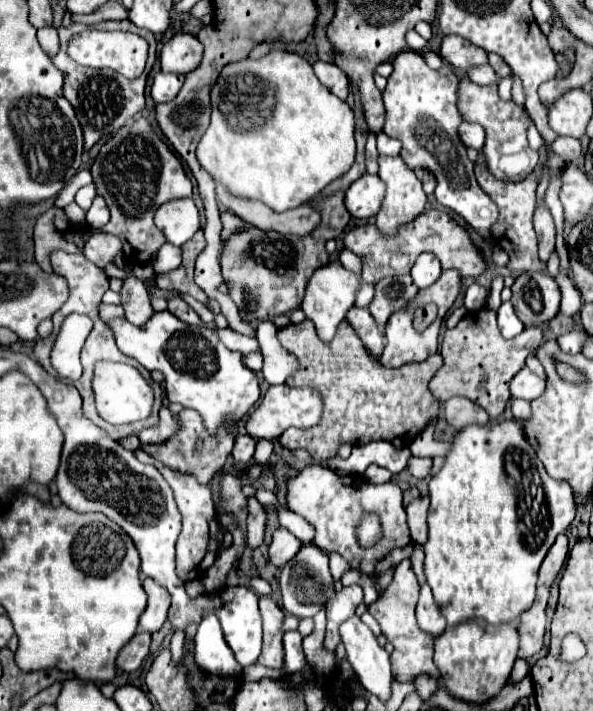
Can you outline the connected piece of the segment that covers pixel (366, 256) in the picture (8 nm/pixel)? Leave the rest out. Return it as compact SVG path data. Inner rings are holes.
M430 209L430 211L424 211L422 215L418 215L410 225L402 227L398 237L394 237L394 239L382 239L382 235L378 235L378 231L374 231L372 223L358 225L346 233L344 247L362 259L360 277L362 277L362 283L368 283L368 285L376 285L384 277L410 273L416 257L424 251L434 253L440 259L444 271L456 269L462 277L478 277L486 269L484 259L472 245L468 233L450 215L446 215L444 211L438 211L438 209Z

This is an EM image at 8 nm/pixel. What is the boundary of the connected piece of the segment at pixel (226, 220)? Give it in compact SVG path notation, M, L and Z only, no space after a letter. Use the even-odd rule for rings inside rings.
M222 211L222 225L224 225L222 237L230 235L230 231L238 231L238 227L244 227L242 219L238 219L238 217L236 217L236 215L232 215L230 211Z

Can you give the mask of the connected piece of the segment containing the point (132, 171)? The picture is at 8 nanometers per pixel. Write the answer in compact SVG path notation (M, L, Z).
M140 117L132 127L122 127L108 143L102 145L94 165L90 167L98 195L104 197L110 209L110 221L101 231L116 235L128 243L142 263L158 253L166 243L154 225L154 213L162 203L192 197L192 183L186 177L182 163L166 147L166 143L152 131L150 123Z

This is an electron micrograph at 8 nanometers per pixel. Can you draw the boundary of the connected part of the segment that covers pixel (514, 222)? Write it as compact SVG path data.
M476 165L474 171L476 171L478 185L498 205L500 215L498 215L496 223L492 225L490 233L492 233L492 239L510 257L510 261L508 261L506 267L512 269L512 271L516 271L516 273L522 273L522 271L544 271L546 263L540 261L540 257L538 257L538 239L536 239L534 227L532 227L532 213L534 213L534 205L536 205L536 185L538 185L536 175L532 173L532 175L528 175L520 183L506 183L506 181L496 179L486 165Z

